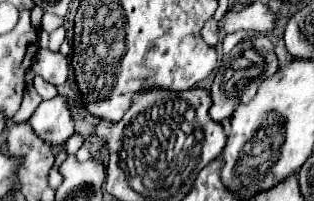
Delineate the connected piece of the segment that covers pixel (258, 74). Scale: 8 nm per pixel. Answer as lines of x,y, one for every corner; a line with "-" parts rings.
265,35
245,37
241,43
237,43
227,55
223,55
223,59
221,59
221,71
223,73
215,75
215,81
209,89
211,99
213,99
213,105
209,109
211,119
217,121
217,123
221,123
223,119
229,119
239,105
253,99
261,81
271,77
277,69
279,67
277,67
277,57
275,57
275,51
273,51
273,43

